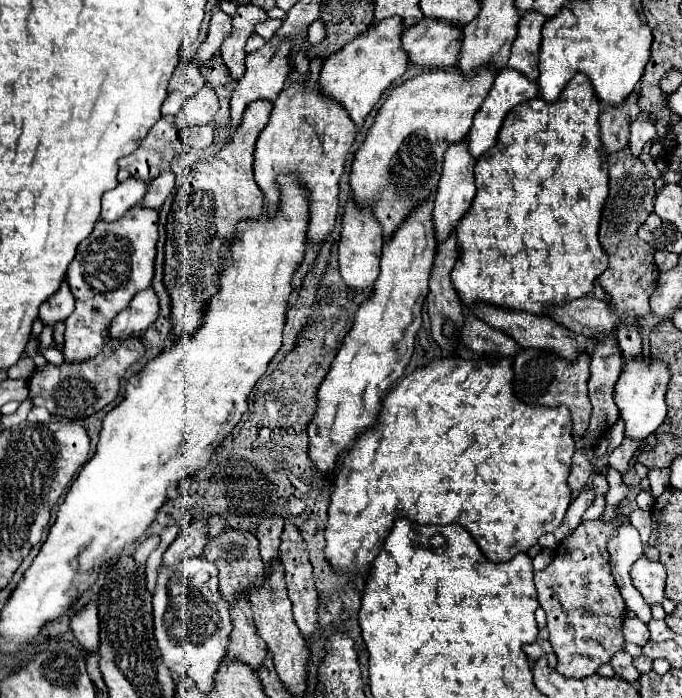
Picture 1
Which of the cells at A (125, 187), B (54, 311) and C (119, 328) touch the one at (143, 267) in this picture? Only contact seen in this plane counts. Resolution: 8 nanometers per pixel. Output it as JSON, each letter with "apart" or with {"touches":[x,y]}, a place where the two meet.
{"A":{"touches":[121,216]},"B":{"touches":[72,296]},"C":{"touches":[126,305]}}

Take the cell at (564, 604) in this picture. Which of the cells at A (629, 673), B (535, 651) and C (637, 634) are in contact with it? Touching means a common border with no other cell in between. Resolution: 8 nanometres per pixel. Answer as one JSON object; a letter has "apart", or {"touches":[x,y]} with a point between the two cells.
{"A":{"touches":[615,653]},"B":{"touches":[554,652]},"C":{"touches":[621,630]}}

